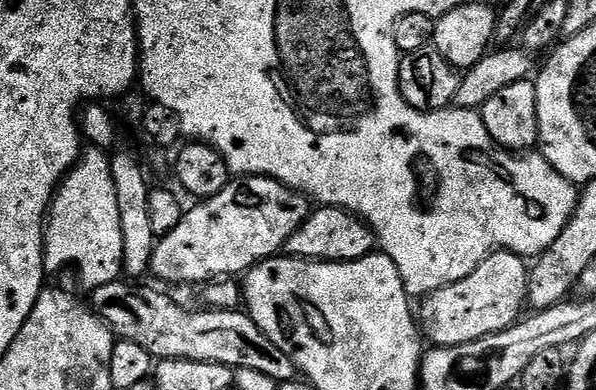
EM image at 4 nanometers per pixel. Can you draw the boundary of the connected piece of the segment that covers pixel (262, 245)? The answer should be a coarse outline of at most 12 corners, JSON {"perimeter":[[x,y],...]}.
{"perimeter":[[237,176],[156,242],[151,276],[247,274],[310,212],[272,177]]}

